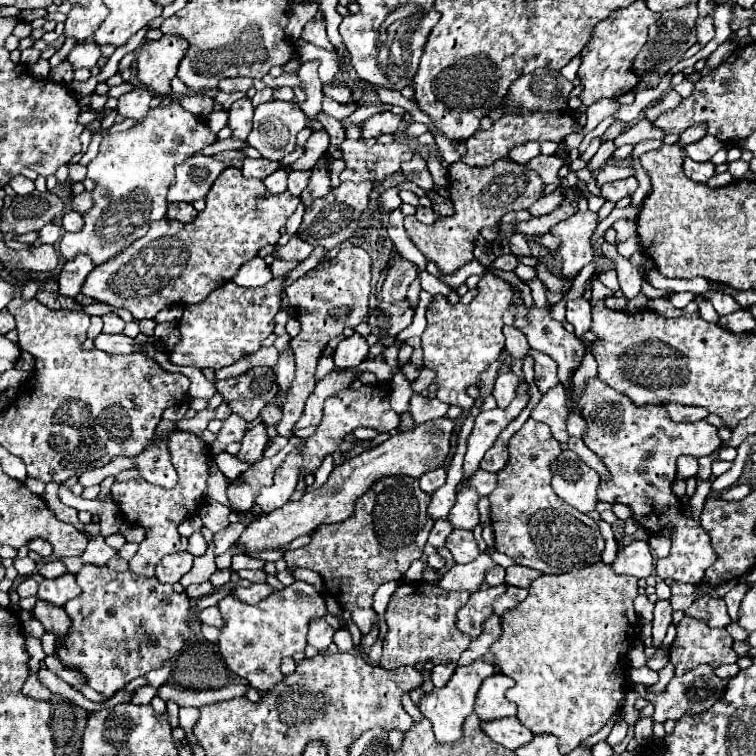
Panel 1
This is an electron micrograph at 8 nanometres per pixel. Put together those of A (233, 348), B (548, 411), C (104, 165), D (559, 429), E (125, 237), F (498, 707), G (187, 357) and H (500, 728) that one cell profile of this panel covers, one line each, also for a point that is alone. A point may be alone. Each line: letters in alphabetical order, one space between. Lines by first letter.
A G
B D
C E
F
H

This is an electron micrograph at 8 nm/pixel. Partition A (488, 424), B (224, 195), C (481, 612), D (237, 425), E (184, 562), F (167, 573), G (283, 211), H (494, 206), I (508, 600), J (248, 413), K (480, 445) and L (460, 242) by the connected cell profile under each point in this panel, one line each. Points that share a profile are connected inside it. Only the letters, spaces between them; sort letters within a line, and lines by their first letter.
A K
B G
C
D
E F
H L
I
J

